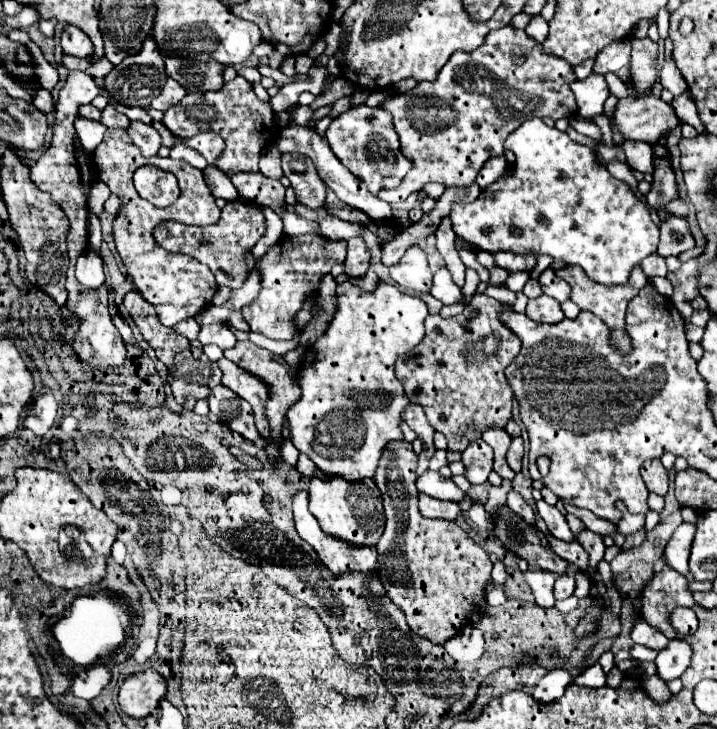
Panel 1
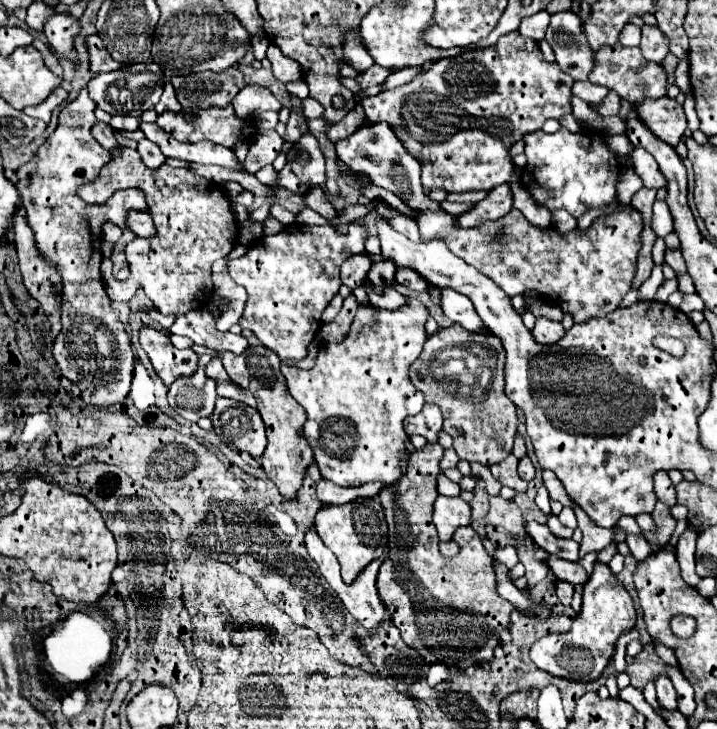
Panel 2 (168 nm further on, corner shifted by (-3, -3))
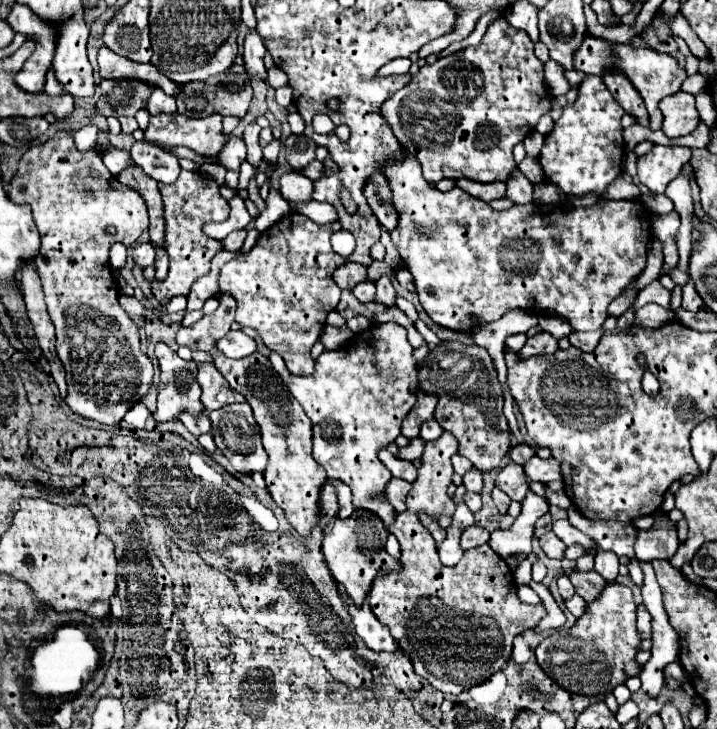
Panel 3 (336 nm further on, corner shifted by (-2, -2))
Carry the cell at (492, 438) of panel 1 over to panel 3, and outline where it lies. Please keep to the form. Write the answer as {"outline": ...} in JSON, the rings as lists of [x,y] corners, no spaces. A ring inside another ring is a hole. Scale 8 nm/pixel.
{"outline":[[[510,462],[506,468],[500,470],[498,478],[496,478],[496,486],[506,492],[512,500],[516,502],[522,502],[526,492],[528,492],[528,484],[526,484],[526,474],[524,474],[524,468]]]}

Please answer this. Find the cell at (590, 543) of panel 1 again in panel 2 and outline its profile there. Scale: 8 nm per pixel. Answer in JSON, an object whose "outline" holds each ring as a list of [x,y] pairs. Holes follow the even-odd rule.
{"outline":[[[595,561],[595,569],[589,577],[589,583],[585,583],[583,589],[583,607],[575,617],[573,627],[563,635],[547,635],[539,639],[531,647],[531,661],[539,669],[555,677],[565,677],[573,681],[599,679],[601,671],[605,669],[615,651],[619,635],[633,625],[635,625],[635,609],[629,593],[605,563]]]}

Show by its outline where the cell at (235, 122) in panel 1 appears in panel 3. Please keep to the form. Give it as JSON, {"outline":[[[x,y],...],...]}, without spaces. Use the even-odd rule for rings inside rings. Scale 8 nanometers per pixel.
{"outline":[[[158,114],[150,116],[150,124],[144,130],[144,142],[158,142],[162,148],[176,148],[176,146],[186,146],[194,150],[200,156],[214,156],[220,152],[220,148],[226,142],[226,136],[222,134],[222,116],[212,114],[206,118],[182,118],[180,114]]]}

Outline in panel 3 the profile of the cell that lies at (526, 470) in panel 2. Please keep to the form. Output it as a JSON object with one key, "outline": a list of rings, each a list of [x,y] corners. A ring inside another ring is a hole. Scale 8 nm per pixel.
{"outline":[[[534,456],[534,458],[530,458],[530,460],[524,464],[524,470],[526,470],[526,474],[528,474],[532,480],[538,480],[538,482],[562,480],[562,468],[560,468],[560,462],[556,462],[556,458],[542,460],[542,458]]]}

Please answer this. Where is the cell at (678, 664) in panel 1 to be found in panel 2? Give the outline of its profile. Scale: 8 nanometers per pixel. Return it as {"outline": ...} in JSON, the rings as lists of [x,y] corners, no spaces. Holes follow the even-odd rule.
{"outline":[[[657,675],[655,687],[657,687],[659,705],[663,709],[677,709],[677,695],[675,695],[675,687],[673,687],[671,679],[667,675]]]}

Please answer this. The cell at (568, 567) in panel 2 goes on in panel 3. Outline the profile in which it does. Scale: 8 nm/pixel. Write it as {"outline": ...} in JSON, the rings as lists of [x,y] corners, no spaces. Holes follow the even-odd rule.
{"outline":[[[576,570],[574,574],[570,574],[570,582],[574,584],[576,594],[582,596],[586,602],[594,602],[602,594],[602,590],[606,586],[606,580],[594,570],[592,572]]]}

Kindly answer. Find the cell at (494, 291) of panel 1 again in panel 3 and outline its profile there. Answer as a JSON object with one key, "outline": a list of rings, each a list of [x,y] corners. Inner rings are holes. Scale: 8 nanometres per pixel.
{"outline":[[[538,316],[538,326],[544,332],[552,334],[556,340],[566,338],[572,332],[572,328],[568,326],[568,322],[564,318],[560,318],[560,316]]]}

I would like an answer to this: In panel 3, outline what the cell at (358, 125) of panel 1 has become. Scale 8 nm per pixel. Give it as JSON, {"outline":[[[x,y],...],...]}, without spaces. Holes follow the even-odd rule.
{"outline":[[[406,152],[402,160],[396,160],[396,164],[392,160],[392,166],[386,166],[384,176],[394,192],[394,208],[398,212],[398,224],[390,230],[392,242],[396,244],[404,266],[414,276],[422,308],[442,328],[466,332],[470,336],[474,318],[478,326],[484,326],[514,308],[522,308],[532,314],[554,312],[566,318],[574,330],[598,330],[606,320],[608,304],[646,268],[646,246],[650,240],[648,210],[640,202],[606,200],[604,206],[572,208],[568,212],[562,212],[556,206],[540,208],[530,202],[498,212],[484,200],[474,198],[460,188],[440,192],[430,186],[410,152]],[[520,244],[528,246],[528,250],[520,252]],[[520,256],[526,264],[532,264],[532,268],[522,270]],[[428,260],[432,262],[430,266]]]}

